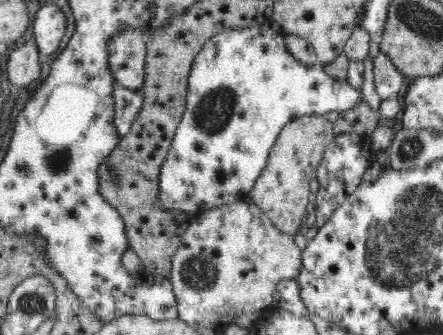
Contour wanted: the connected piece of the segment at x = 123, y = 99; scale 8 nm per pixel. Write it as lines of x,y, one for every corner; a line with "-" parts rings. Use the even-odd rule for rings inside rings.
114,85
114,127
119,136
130,133
138,111
142,109
142,92

